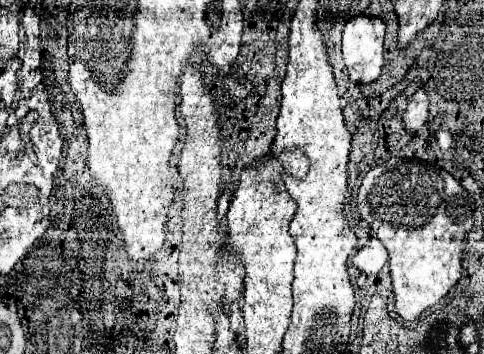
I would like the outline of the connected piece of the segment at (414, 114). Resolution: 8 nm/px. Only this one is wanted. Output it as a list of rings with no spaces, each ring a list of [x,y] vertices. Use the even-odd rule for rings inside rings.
[[[424,89],[419,90],[419,92],[411,98],[411,102],[409,102],[407,110],[405,110],[405,116],[403,116],[405,126],[407,126],[409,132],[413,132],[413,128],[419,128],[423,122],[427,121],[429,115],[429,108],[425,108],[425,106],[429,104],[427,98],[427,93]],[[423,116],[427,116],[427,118],[423,120]]]

